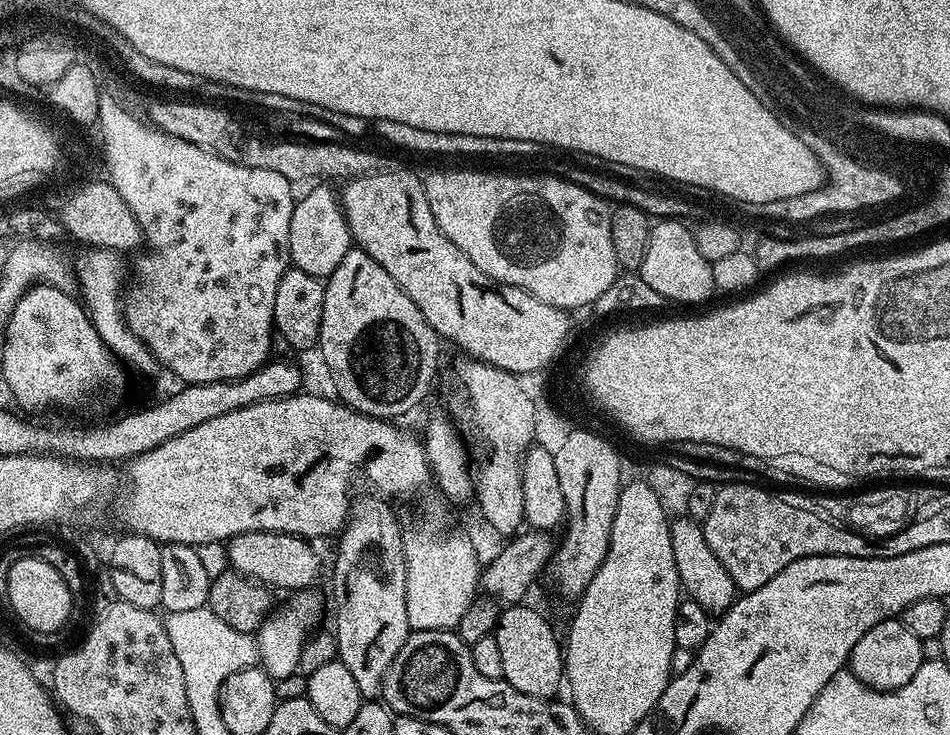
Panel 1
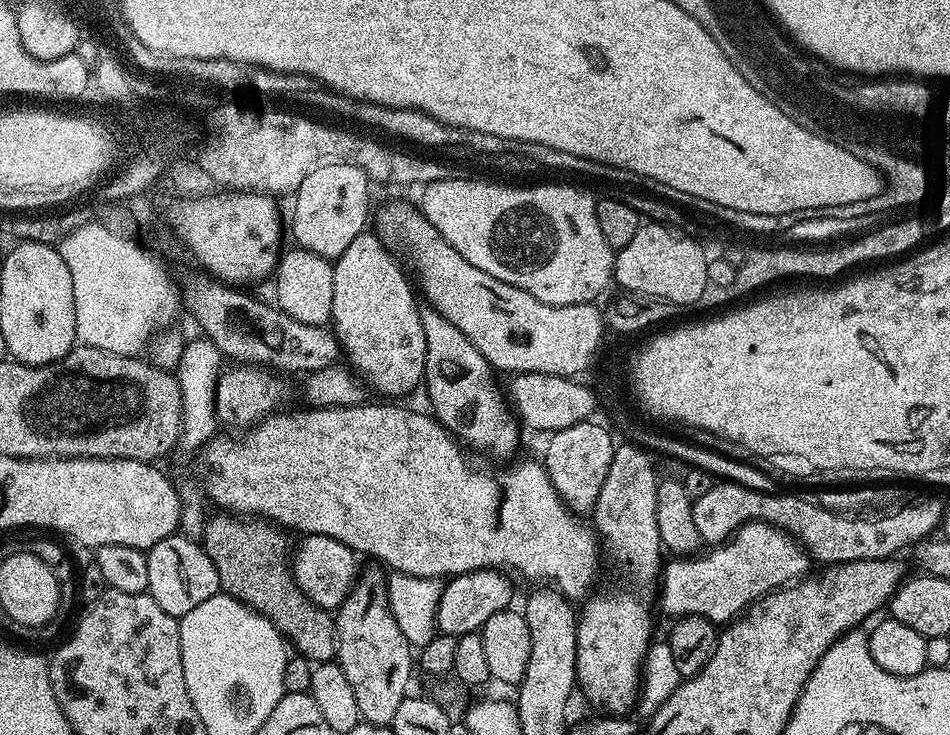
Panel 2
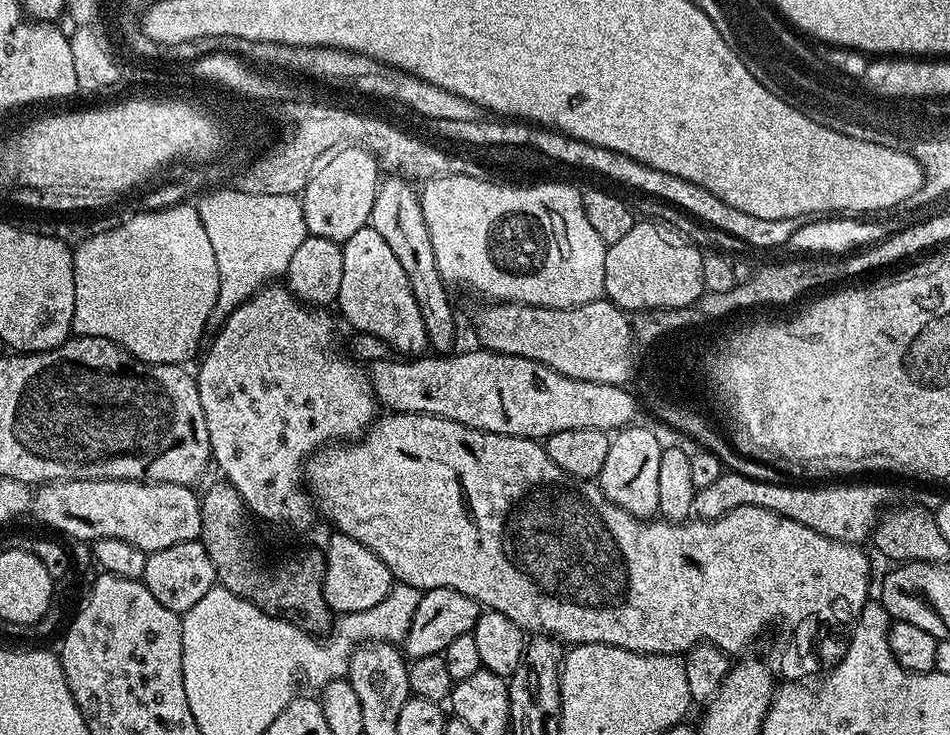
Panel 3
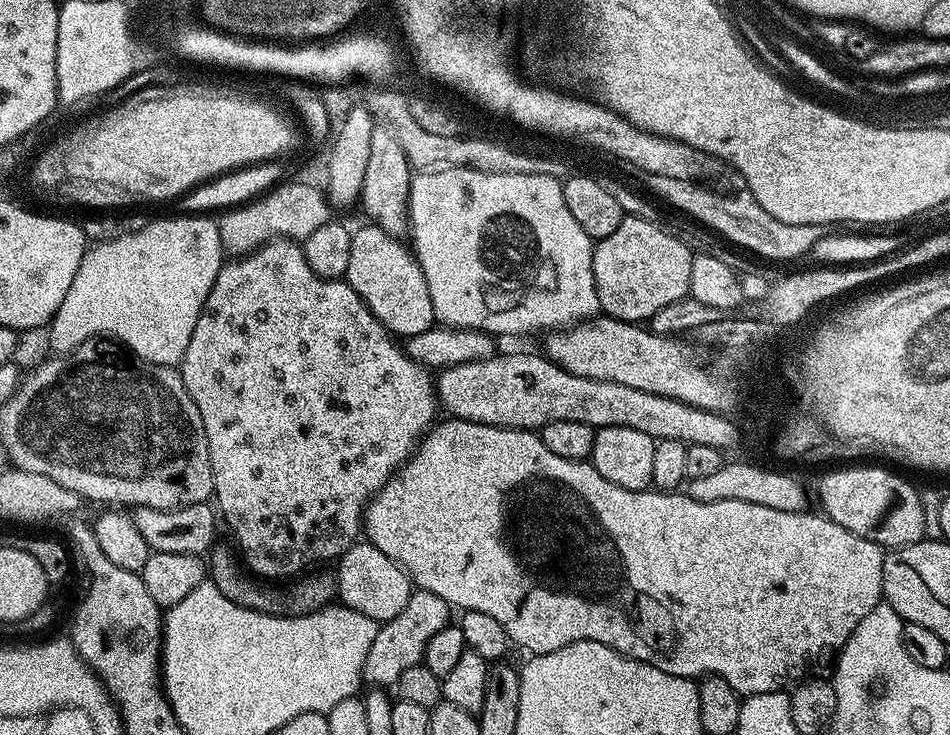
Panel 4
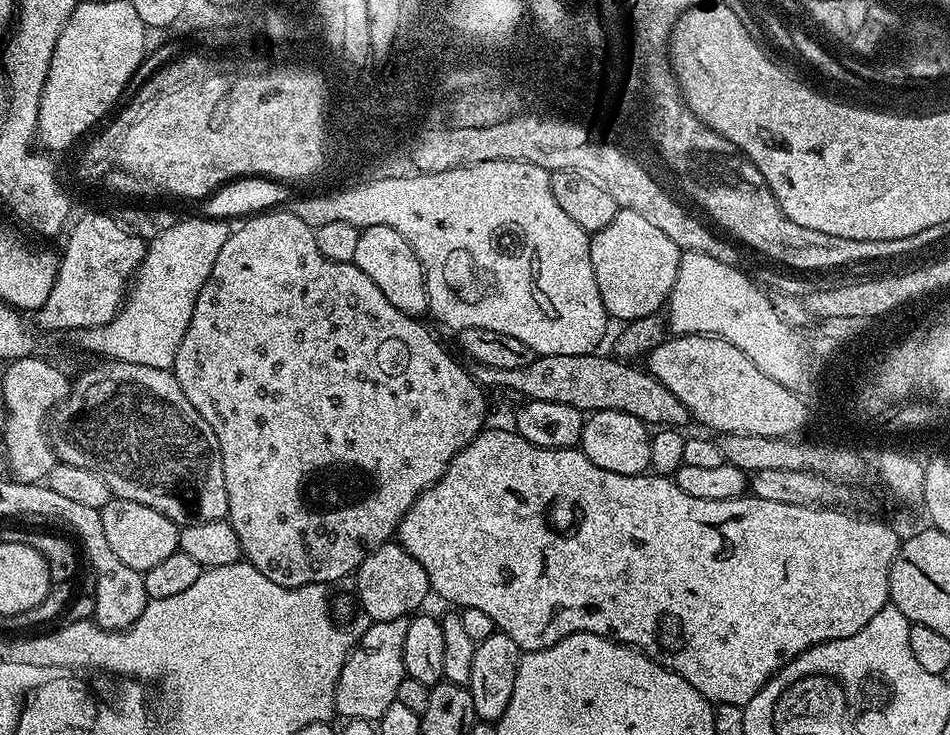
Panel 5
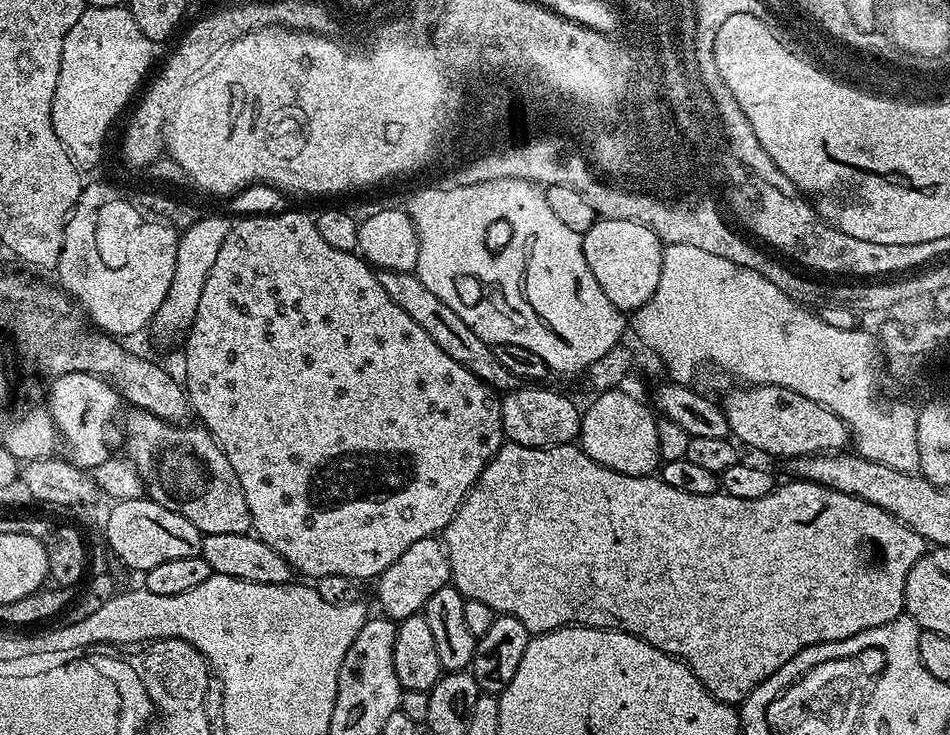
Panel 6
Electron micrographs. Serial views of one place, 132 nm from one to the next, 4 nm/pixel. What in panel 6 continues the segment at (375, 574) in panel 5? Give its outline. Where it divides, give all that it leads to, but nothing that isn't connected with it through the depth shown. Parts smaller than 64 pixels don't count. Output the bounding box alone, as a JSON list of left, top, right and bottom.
[375,536,452,621]

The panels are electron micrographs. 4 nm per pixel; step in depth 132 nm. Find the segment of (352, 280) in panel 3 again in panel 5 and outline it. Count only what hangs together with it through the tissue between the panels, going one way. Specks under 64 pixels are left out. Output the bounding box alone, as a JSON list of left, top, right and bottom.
[352,224,428,317]

